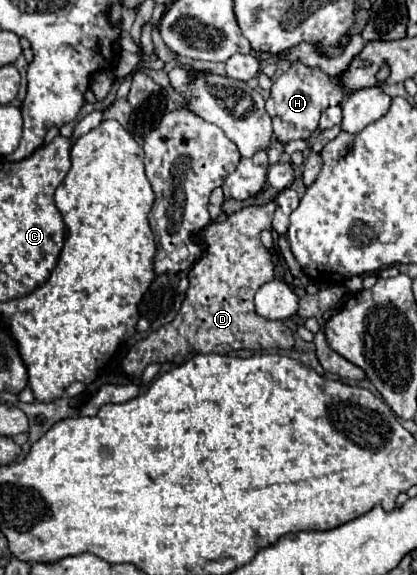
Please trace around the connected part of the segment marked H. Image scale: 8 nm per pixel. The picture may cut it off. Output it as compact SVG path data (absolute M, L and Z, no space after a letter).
M292 63L290 69L274 81L270 97L266 99L266 111L272 117L276 139L280 143L288 143L294 139L310 139L318 129L320 113L330 107L334 99L338 105L342 99L342 89L328 75L324 75L320 69L312 69L302 63Z

